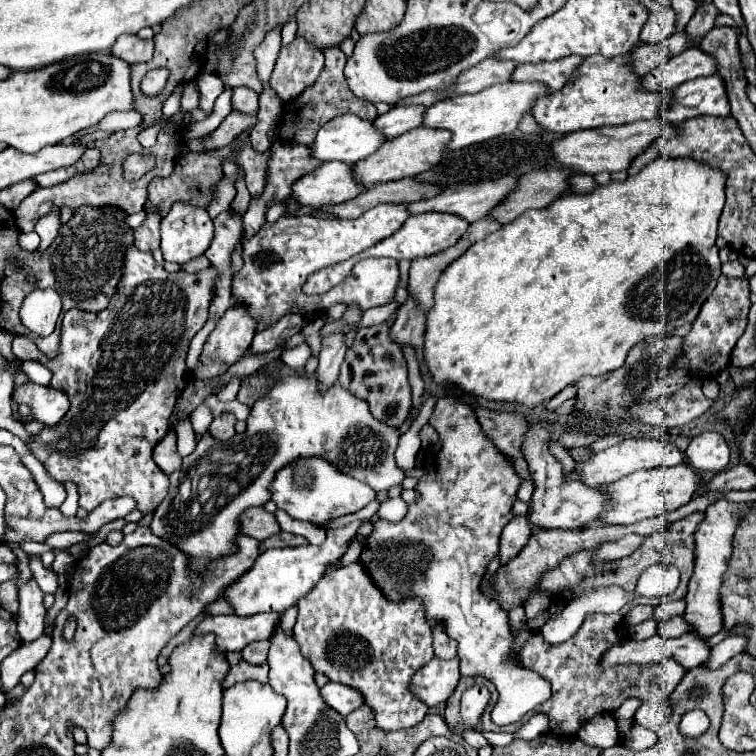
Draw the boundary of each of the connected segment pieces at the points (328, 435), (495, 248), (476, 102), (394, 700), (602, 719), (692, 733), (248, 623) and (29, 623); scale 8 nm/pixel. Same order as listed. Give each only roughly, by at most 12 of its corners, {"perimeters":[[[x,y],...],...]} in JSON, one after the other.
{"perimeters":[[[287,376],[245,438],[205,434],[151,530],[201,570],[289,462],[323,456],[375,492],[399,430],[335,384]],[[657,158],[475,242],[437,384],[527,406],[693,322],[725,176]],[[495,84],[439,100],[421,126],[449,130],[447,150],[511,134],[543,94]],[[353,562],[297,606],[301,654],[359,690],[377,728],[429,708],[419,598],[389,602]],[[599,714],[577,732],[589,746],[605,750],[619,742],[611,714]],[[701,710],[683,714],[679,732],[697,738],[709,726]],[[279,612],[207,616],[193,636],[215,634],[217,650],[241,652],[267,640]],[[31,580],[19,590],[17,632],[33,642],[45,628],[43,592]]]}

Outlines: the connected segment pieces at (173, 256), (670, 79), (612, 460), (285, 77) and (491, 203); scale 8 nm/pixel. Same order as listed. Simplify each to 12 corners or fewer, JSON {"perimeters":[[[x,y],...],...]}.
{"perimeters":[[[177,202],[161,222],[167,262],[185,264],[213,240],[207,210]],[[689,48],[641,78],[641,90],[663,92],[715,74],[715,60]],[[629,438],[575,464],[589,488],[635,470],[677,466],[681,450]],[[303,36],[281,48],[271,74],[279,98],[313,86],[323,52]],[[517,178],[453,184],[411,202],[411,216],[455,214],[471,224],[485,218],[515,188]]]}

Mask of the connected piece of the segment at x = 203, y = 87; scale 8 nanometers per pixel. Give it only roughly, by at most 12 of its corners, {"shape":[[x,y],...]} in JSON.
{"shape":[[214,74],[198,77],[199,107],[209,115],[224,85]]}

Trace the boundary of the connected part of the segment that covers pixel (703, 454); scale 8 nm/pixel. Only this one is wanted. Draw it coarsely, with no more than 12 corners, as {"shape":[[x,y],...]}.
{"shape":[[721,434],[691,440],[685,456],[699,472],[719,472],[729,464]]}

